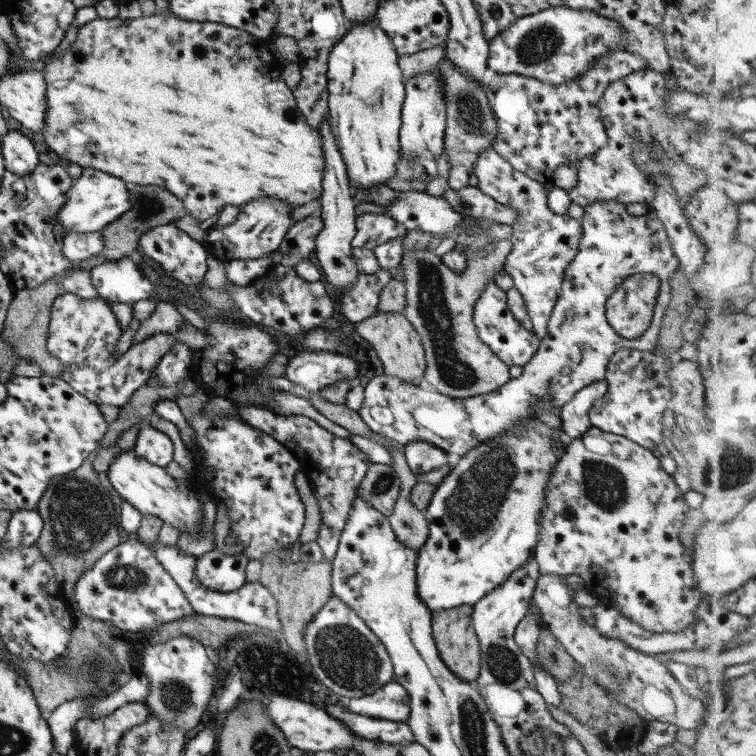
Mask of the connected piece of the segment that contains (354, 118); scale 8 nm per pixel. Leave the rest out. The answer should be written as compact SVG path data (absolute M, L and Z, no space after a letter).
M374 16L364 22L351 24L329 51L326 64L326 114L335 137L335 147L339 149L345 165L350 191L385 185L385 180L396 174L400 111L405 94L398 58Z

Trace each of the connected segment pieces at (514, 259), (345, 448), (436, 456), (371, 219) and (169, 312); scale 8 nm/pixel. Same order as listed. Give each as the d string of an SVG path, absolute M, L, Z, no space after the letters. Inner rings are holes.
M491 148L483 149L477 155L472 173L477 178L476 188L481 193L516 212L516 219L509 224L511 234L507 238L511 250L502 264L502 269L509 275L513 282L512 287L523 299L532 324L532 333L539 339L543 338L546 335L547 319L560 293L558 290L561 288L564 268L578 252L582 225L567 213L557 214L547 208L546 195L542 194L539 182L515 171Z
M238 406L237 409L238 417L244 420L245 424L279 441L294 454L300 466L299 470L312 485L320 512L319 528L314 541L320 546L322 558L331 563L338 547L340 530L344 527L356 495L356 488L371 462L365 461L365 455L346 438L335 437L308 417L281 415L262 406Z
M415 440L404 445L403 450L405 462L416 480L418 474L425 474L430 470L447 465L446 452L432 444Z
M357 213L354 225L356 231L350 242L353 249L372 250L391 238L403 237L407 231L402 224L387 214Z
M157 302L154 311L140 322L131 345L152 336L156 332L164 332L172 335L179 334L179 330L187 320L177 312L177 309L171 303Z

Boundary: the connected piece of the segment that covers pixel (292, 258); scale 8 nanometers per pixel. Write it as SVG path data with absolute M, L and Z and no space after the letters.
M317 213L311 214L293 223L277 250L269 253L273 266L294 267L299 261L312 258L315 250L315 237L322 227Z

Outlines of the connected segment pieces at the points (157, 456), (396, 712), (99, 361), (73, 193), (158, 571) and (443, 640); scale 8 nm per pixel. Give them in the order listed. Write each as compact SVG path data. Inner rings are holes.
M145 424L137 431L133 453L149 464L163 468L172 461L173 447L170 438L164 432Z
M391 680L367 696L349 699L347 709L355 714L406 723L409 695L397 681Z
M63 293L54 298L48 315L46 349L49 354L58 358L65 366L69 364L86 364L93 370L99 371L111 366L116 361L118 356L115 355L113 350L115 350L117 338L122 333L122 328L115 315L112 314L109 303L106 303L103 299L84 299L71 293Z
M82 168L79 178L75 179L71 187L65 191L65 200L56 212L51 224L59 224L64 228L63 234L69 232L97 232L105 224L113 222L121 213L131 208L129 202L129 184L107 175L106 173Z
M127 539L104 552L91 568L83 569L73 585L71 603L81 615L111 622L127 634L147 633L161 624L193 616L195 612L171 575L159 564L153 550L139 540Z
M457 606L457 608L446 609L443 611L430 612L430 626L432 640L435 643L439 659L445 668L453 674L466 680L472 687L475 687L475 679L479 672L480 646L477 636L469 624L472 606Z

